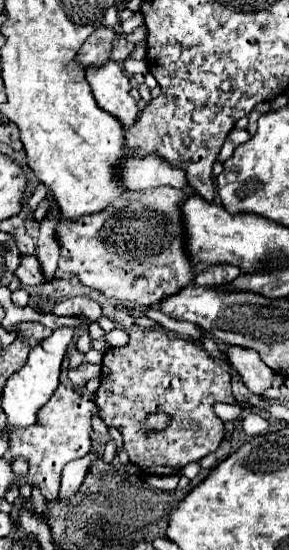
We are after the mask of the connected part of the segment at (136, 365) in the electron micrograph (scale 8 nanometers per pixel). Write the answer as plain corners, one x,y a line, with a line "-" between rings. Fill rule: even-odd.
131,327
127,345
111,347
105,353
101,365
101,385
93,397
99,405
99,417
103,419
103,423
121,431
123,447
127,445
129,461
147,475
173,475
179,473
187,463
201,461
205,455
213,453
225,435
223,421
215,415
213,405
217,401
233,401
229,371
203,347
195,345
193,341
169,335
161,329
139,327
-
157,411
169,413
173,417
173,423
171,427
167,427
167,431
161,431
159,435
145,435
143,419
149,413

